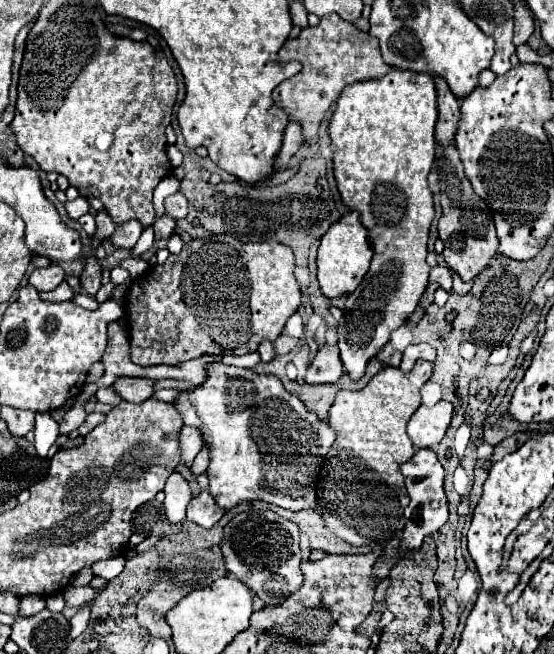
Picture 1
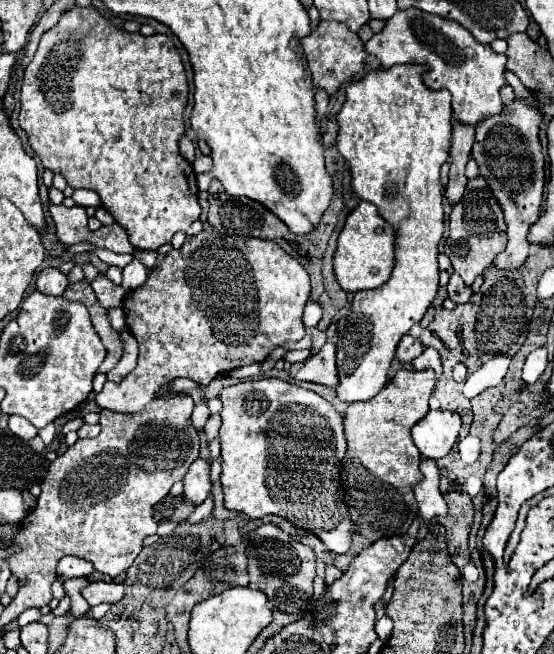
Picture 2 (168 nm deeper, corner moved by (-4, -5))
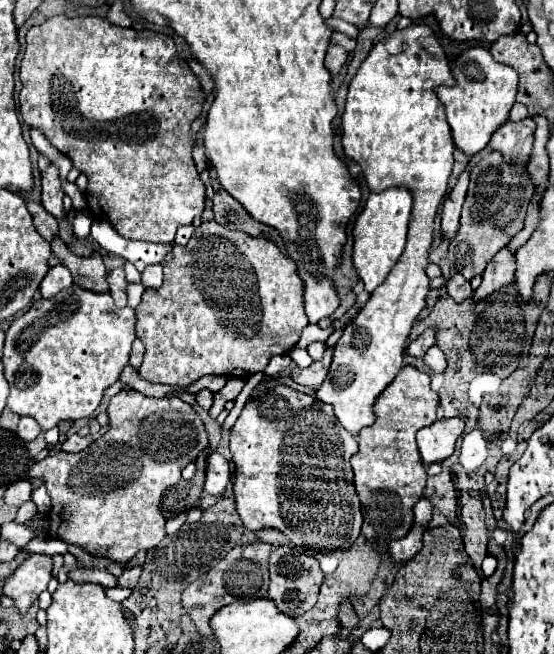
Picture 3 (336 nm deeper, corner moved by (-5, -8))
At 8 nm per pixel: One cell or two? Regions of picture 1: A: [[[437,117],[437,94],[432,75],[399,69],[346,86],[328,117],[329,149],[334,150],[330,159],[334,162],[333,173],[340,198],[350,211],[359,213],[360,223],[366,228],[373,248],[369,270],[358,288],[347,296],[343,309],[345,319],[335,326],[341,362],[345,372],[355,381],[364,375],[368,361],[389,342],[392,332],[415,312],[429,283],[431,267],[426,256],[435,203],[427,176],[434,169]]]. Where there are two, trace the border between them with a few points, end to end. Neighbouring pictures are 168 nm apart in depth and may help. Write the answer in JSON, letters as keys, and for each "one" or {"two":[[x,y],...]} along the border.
{"A":"one"}

